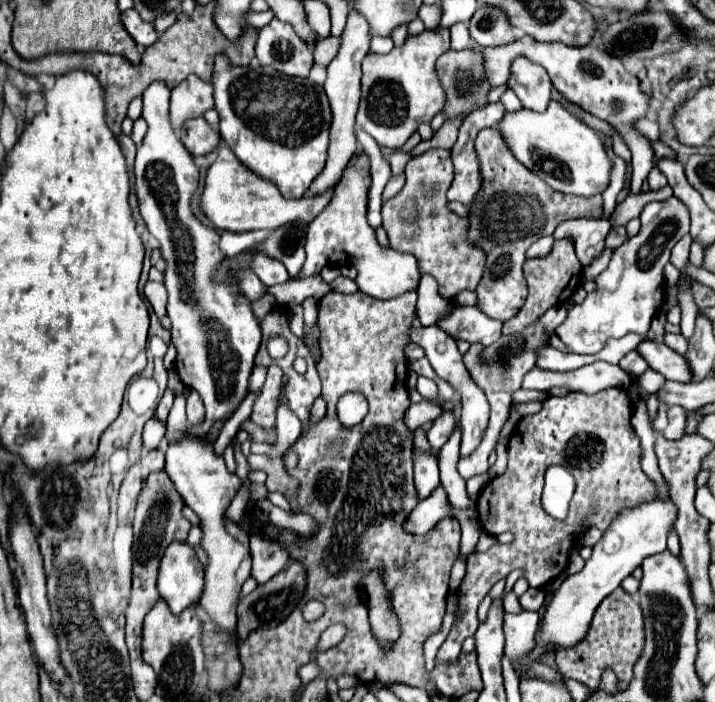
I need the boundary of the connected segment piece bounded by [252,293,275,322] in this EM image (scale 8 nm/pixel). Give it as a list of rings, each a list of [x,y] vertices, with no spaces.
[[[266,293],[259,300],[256,300],[255,302],[252,303],[253,312],[259,322],[272,309],[274,301],[275,301],[274,296],[271,295],[270,293]]]

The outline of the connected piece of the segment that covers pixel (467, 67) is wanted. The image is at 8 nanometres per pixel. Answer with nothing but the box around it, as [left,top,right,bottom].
[435,48,491,120]

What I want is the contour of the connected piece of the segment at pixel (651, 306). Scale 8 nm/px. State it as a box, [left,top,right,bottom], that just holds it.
[555,196,689,354]

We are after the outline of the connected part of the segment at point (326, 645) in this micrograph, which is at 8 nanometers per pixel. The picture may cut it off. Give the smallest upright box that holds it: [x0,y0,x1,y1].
[318,626,346,651]

